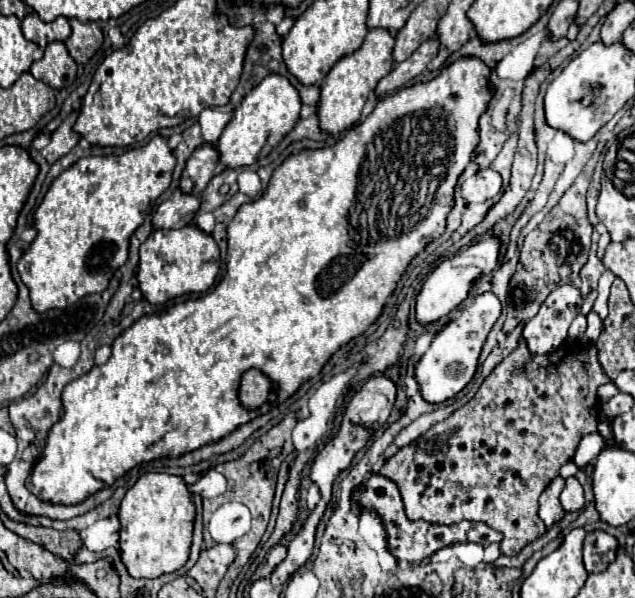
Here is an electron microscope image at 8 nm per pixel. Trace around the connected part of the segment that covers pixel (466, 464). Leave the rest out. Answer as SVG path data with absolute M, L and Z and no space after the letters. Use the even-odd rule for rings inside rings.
M520 341L520 349L514 349L508 357L504 357L496 367L494 371L484 379L482 387L478 389L476 397L470 399L466 405L462 405L460 409L456 409L448 419L436 423L434 427L430 427L424 435L420 435L414 443L398 449L398 453L394 453L386 463L384 467L380 469L380 473L392 481L398 483L400 487L400 493L402 493L402 501L404 501L404 507L406 507L406 515L416 521L416 519L426 519L430 523L444 523L444 525L452 525L452 523L458 523L462 519L472 519L472 521L484 521L486 525L498 529L504 533L504 539L500 543L502 547L502 553L504 555L516 555L526 543L532 543L534 539L538 539L540 535L546 533L546 525L542 523L542 519L538 517L538 497L540 493L546 489L546 485L552 481L552 477L558 475L560 467L566 465L568 461L574 459L574 453L576 453L576 447L580 443L580 439L588 433L594 433L596 431L596 425L598 425L598 397L596 397L596 389L604 383L610 383L610 377L606 377L604 369L600 367L598 363L598 351L596 347L586 347L586 345L578 345L578 349L570 343L558 347L554 353L548 353L548 355L532 355L528 345L524 341Z

